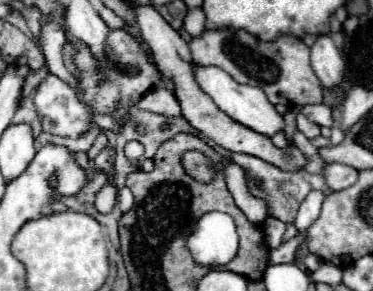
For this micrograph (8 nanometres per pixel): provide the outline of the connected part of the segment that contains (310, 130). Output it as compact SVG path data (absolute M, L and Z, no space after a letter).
M298 114L298 130L300 130L306 138L316 138L316 136L320 136L320 126L316 126L314 122L310 122L304 114Z

